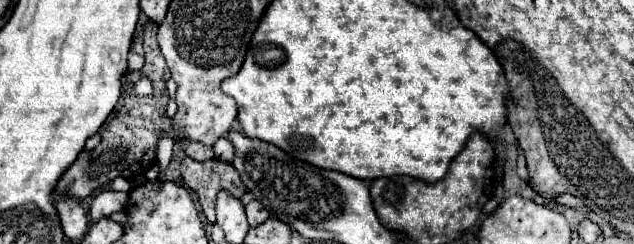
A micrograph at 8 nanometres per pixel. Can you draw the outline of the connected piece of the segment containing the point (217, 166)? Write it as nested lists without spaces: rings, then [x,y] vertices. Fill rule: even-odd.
[[[190,157],[182,159],[180,165],[182,179],[186,187],[194,189],[198,195],[198,201],[202,205],[202,211],[210,223],[214,223],[214,207],[216,207],[216,195],[220,191],[228,191],[234,197],[242,197],[246,193],[244,183],[240,181],[240,175],[230,163],[212,159],[212,161],[194,161]]]

